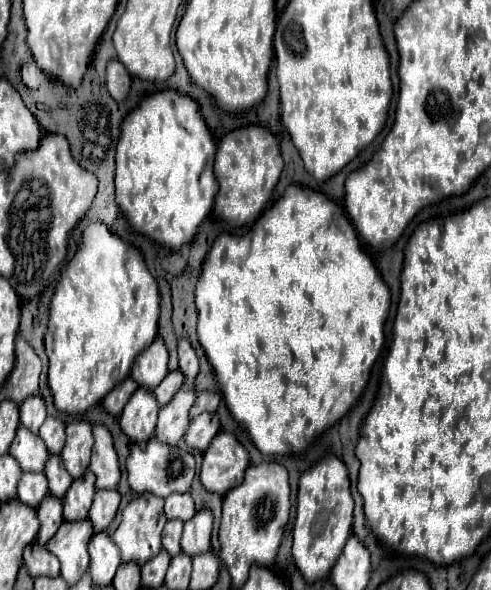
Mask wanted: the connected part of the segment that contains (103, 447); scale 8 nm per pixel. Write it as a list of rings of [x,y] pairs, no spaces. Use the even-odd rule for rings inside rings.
[[[95,424],[93,436],[95,436],[95,444],[93,444],[89,470],[97,476],[97,488],[115,490],[121,478],[121,466],[119,466],[117,452],[113,448],[111,434],[105,426]]]

